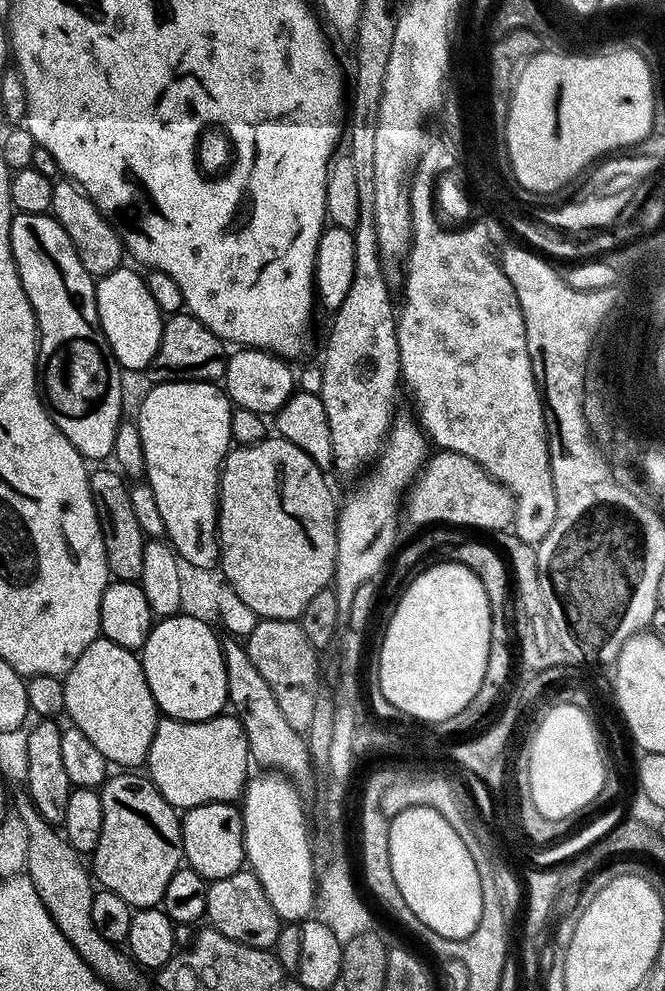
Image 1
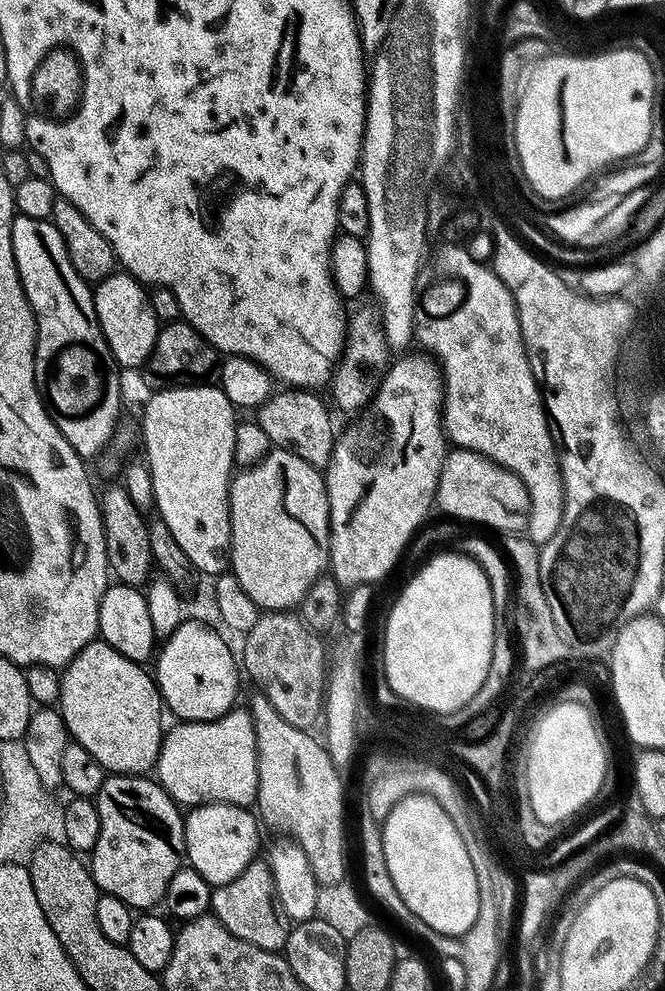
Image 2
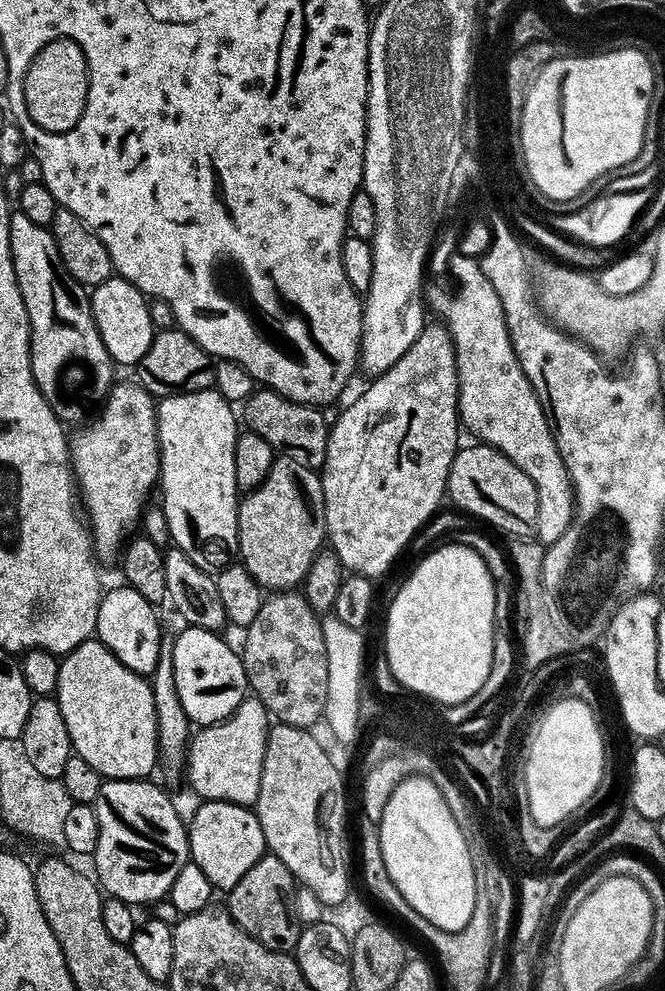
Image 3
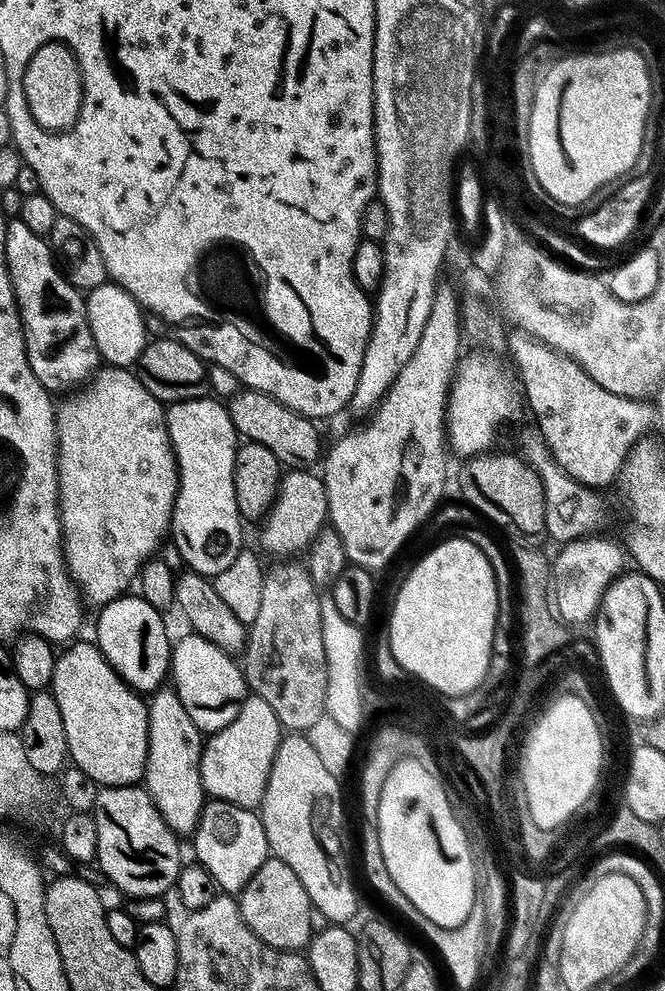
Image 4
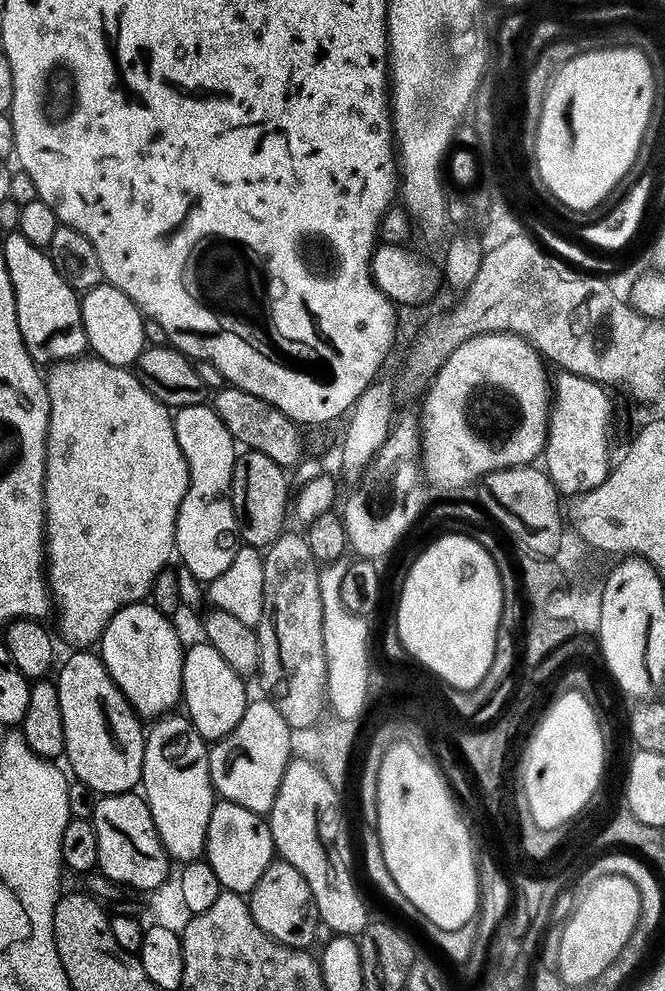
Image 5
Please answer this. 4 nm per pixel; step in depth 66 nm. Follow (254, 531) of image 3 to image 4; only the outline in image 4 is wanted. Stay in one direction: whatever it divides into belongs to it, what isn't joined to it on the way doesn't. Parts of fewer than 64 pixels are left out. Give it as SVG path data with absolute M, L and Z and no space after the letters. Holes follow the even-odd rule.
M288 470L283 473L276 498L263 517L260 544L272 558L292 558L295 552L303 553L308 544L325 527L328 520L328 499L324 481L312 470Z

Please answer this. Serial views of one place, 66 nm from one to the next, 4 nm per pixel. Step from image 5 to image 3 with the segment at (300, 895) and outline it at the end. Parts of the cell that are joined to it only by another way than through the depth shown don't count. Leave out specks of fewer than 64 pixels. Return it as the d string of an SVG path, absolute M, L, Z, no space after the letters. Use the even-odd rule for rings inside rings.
M265 854L227 893L226 909L233 922L259 944L275 952L291 953L300 937L300 928L294 919L294 904L290 899L294 892L292 882L294 884L292 869L276 856Z

